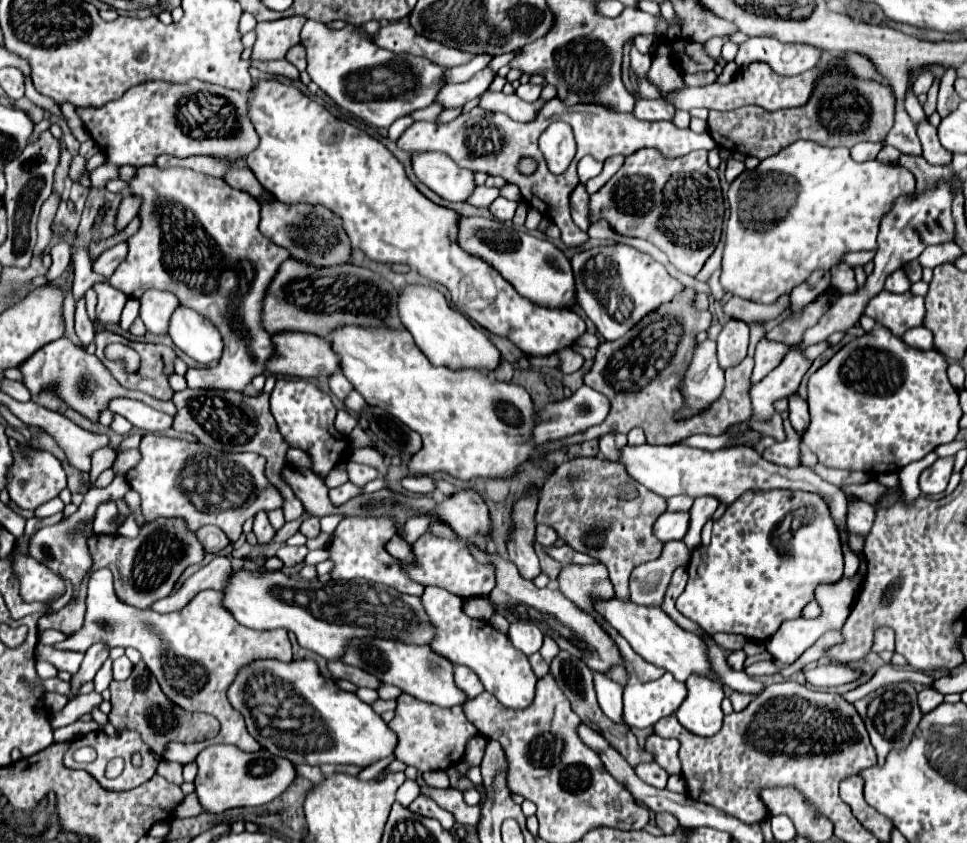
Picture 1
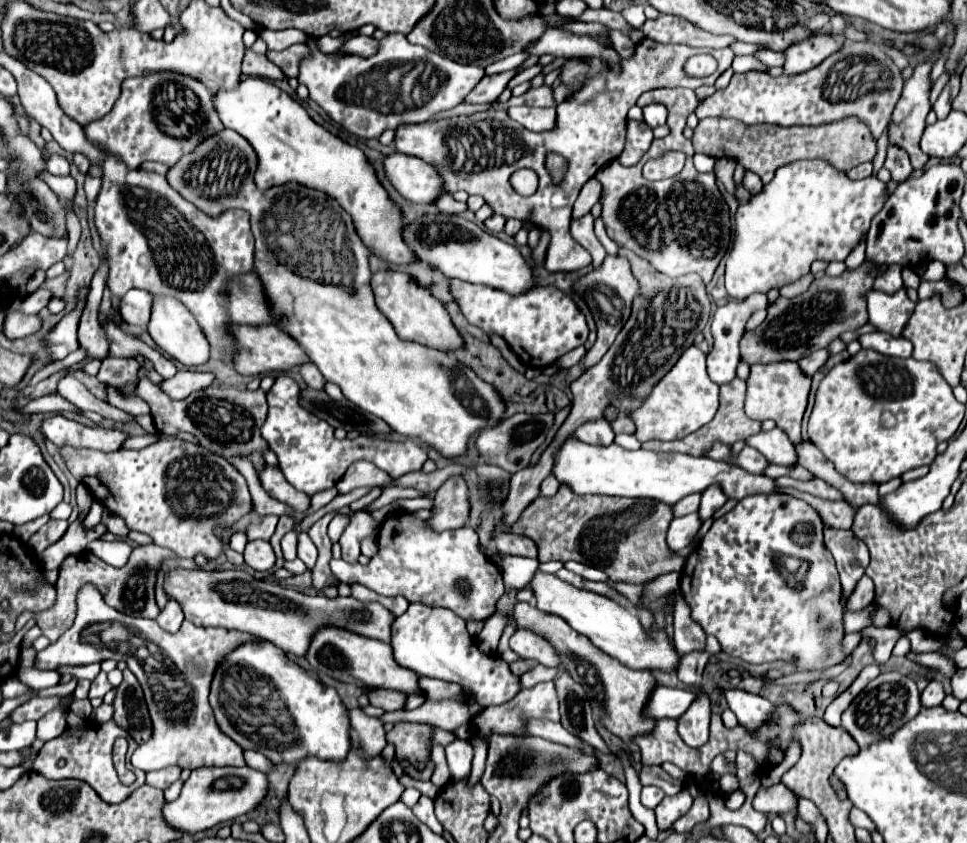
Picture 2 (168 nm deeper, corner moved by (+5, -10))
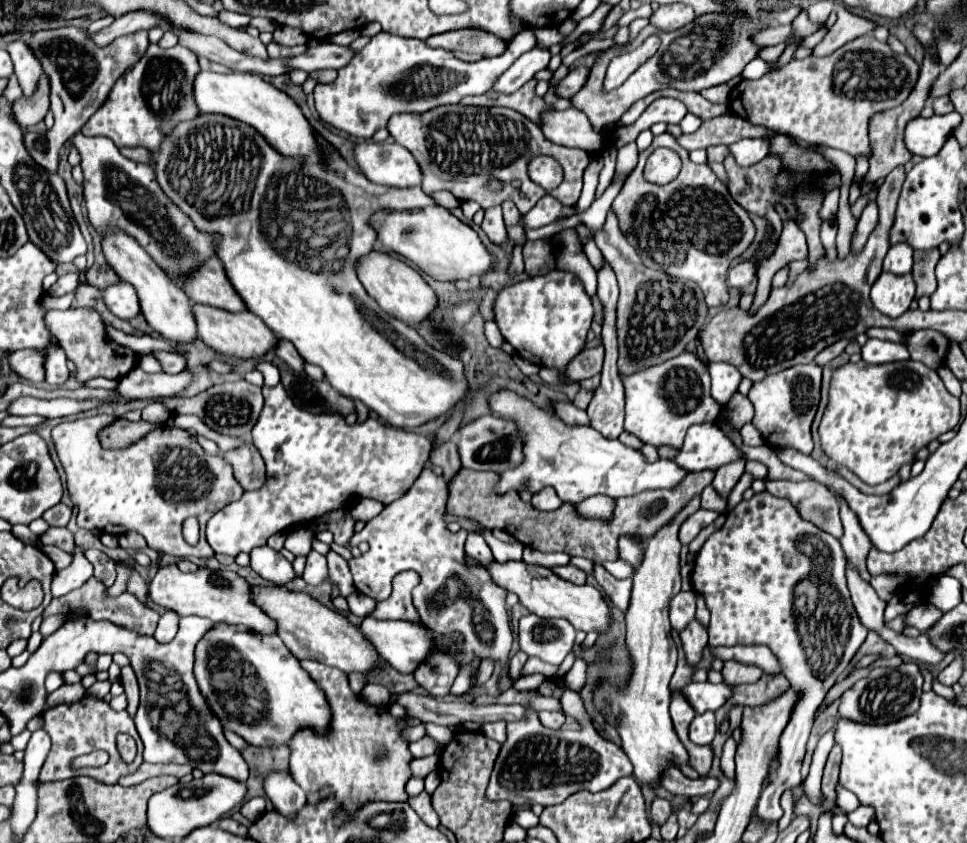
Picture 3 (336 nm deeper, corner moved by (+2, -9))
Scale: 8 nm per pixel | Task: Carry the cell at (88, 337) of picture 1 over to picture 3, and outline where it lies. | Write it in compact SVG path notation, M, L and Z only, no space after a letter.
M34 348L16 350L10 354L10 368L26 380L30 380L34 384L42 384L46 378L44 358L46 358L46 354L42 350L34 350Z

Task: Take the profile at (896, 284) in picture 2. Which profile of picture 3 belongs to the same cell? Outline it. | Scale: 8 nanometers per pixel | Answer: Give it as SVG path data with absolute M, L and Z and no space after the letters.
M892 246L884 258L884 272L896 276L908 274L912 270L912 248L910 246Z

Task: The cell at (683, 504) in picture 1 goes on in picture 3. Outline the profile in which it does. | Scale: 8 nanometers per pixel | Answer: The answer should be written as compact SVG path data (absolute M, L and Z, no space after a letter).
M706 486L704 492L700 494L700 506L706 510L714 510L714 512L722 514L726 510L726 500L720 498L712 486Z

